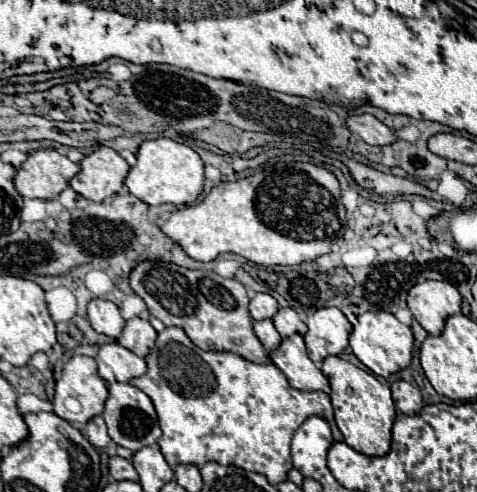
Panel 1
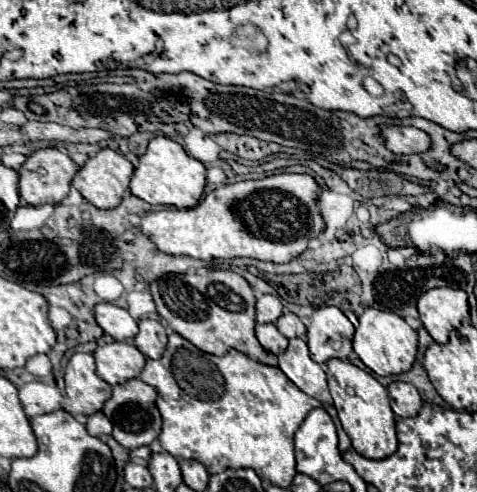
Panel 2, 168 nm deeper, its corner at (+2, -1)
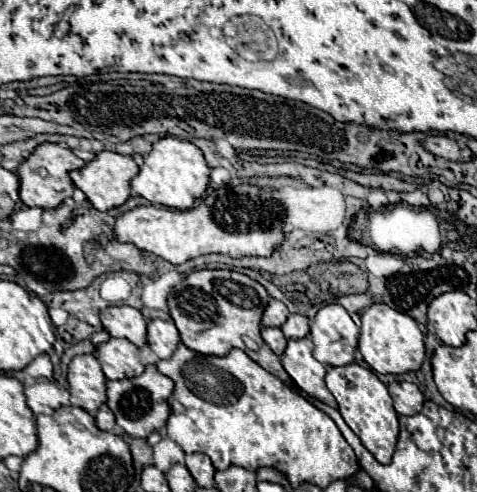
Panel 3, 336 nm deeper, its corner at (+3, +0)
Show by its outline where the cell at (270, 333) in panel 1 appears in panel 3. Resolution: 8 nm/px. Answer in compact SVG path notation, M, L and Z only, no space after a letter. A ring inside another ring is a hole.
M261 328L261 336L263 336L263 340L267 342L267 346L277 354L277 356L281 356L283 354L283 350L285 350L285 346L287 346L287 340L285 340L285 336L283 336L283 332L279 330L279 328Z

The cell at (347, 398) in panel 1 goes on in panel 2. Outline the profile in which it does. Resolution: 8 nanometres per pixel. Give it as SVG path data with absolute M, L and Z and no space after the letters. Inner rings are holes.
M330 359L326 363L326 375L328 375L328 389L334 399L334 407L338 411L344 431L352 441L352 447L368 459L390 457L398 447L398 439L396 439L394 411L390 409L388 389L380 385L368 371L362 371L350 361L342 361L342 359Z

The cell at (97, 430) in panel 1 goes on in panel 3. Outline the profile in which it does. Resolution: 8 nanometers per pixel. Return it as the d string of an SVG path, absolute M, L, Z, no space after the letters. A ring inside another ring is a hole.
M103 404L95 416L95 424L99 430L105 430L105 432L111 432L115 428L115 416L111 414L111 410Z

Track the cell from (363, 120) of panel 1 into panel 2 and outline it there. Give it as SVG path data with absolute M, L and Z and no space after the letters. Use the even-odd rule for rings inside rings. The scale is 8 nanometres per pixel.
M388 127L384 131L384 139L388 139L388 149L394 153L424 153L432 147L432 139L428 133L416 127Z

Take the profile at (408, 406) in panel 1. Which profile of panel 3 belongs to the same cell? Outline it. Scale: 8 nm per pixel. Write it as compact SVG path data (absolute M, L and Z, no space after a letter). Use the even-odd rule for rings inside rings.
M405 380L391 382L389 384L389 394L393 398L393 408L395 408L397 414L413 416L423 408L423 394L411 382L405 382Z

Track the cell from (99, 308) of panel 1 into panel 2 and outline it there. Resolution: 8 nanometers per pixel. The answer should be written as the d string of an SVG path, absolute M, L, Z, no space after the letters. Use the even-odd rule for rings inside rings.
M98 303L94 315L98 325L116 341L132 341L138 333L138 323L122 307L116 307L112 303Z

